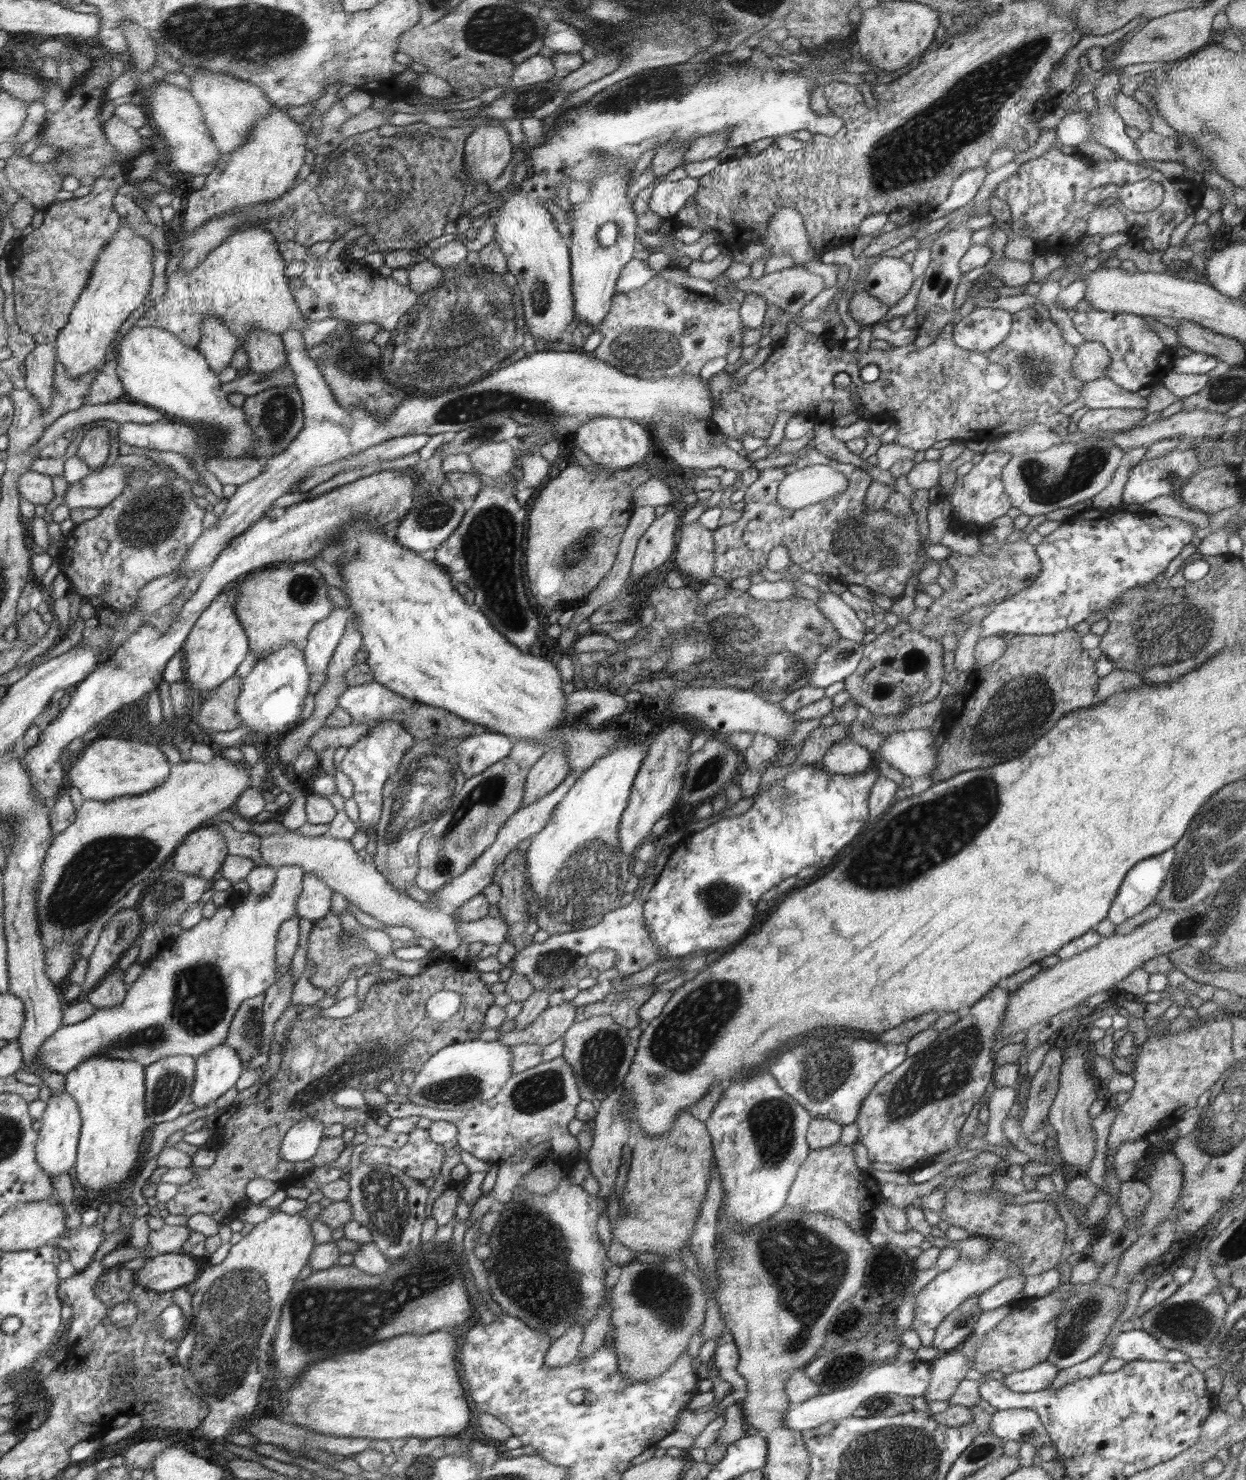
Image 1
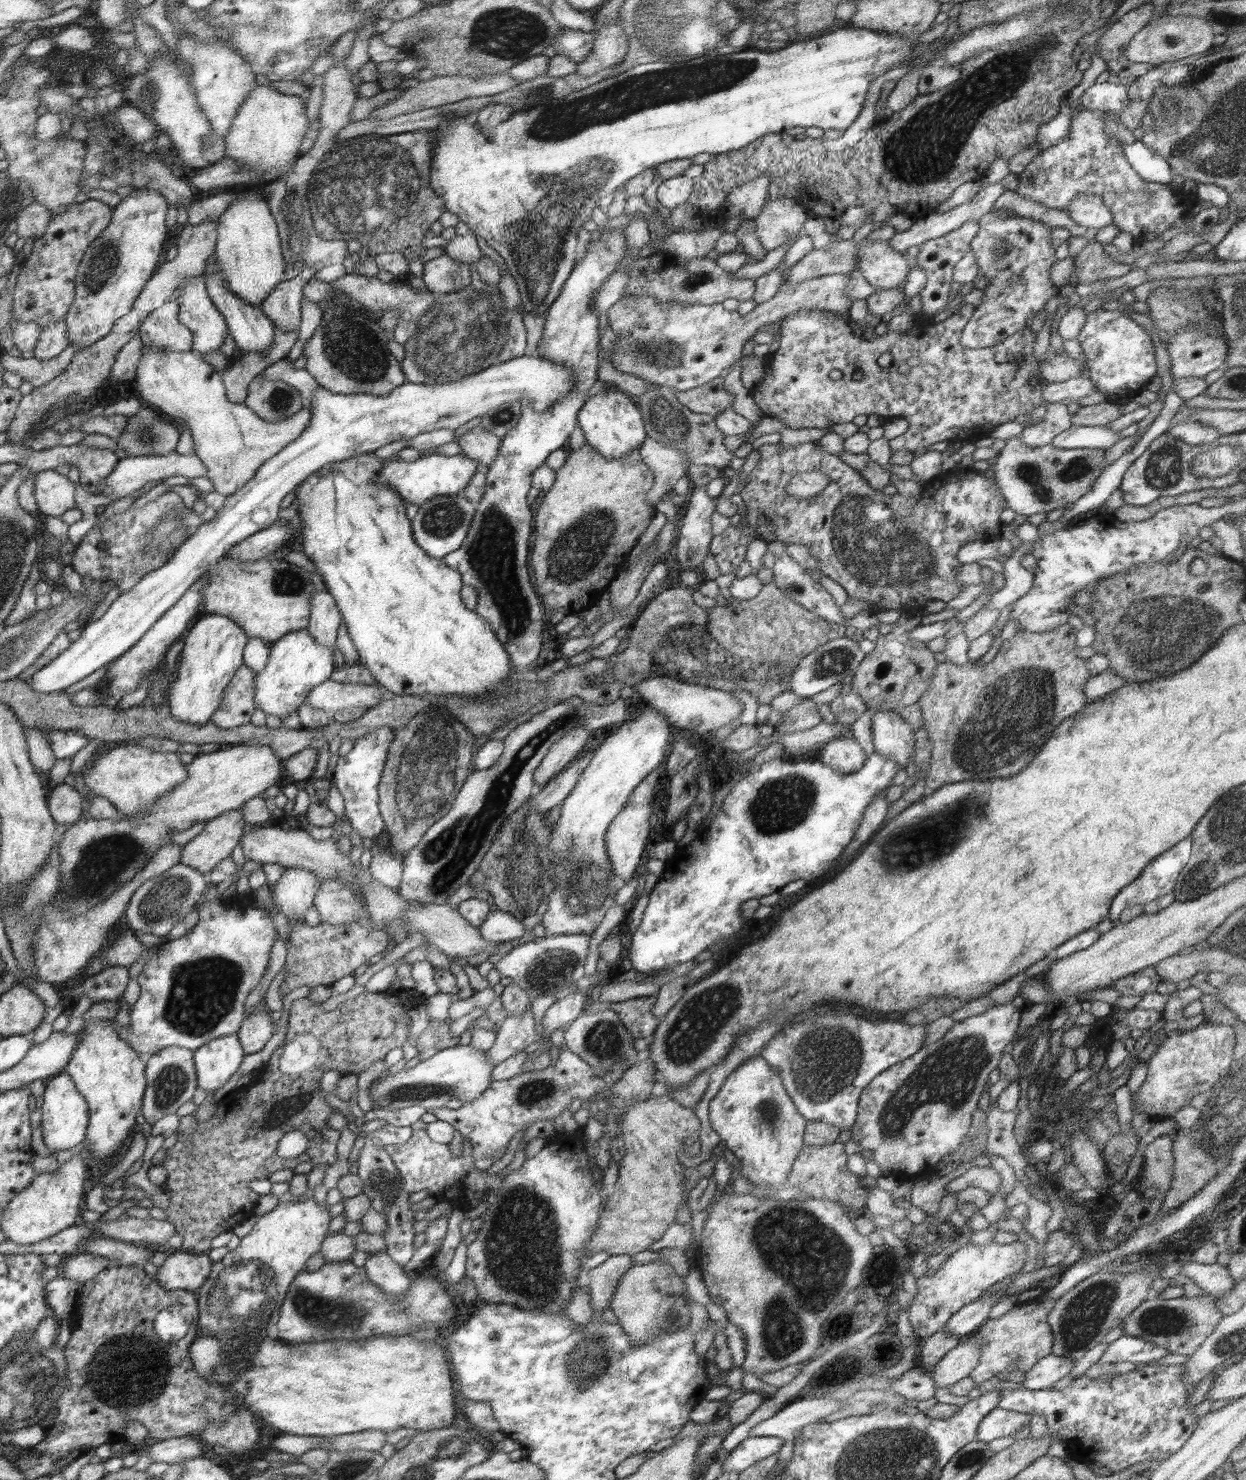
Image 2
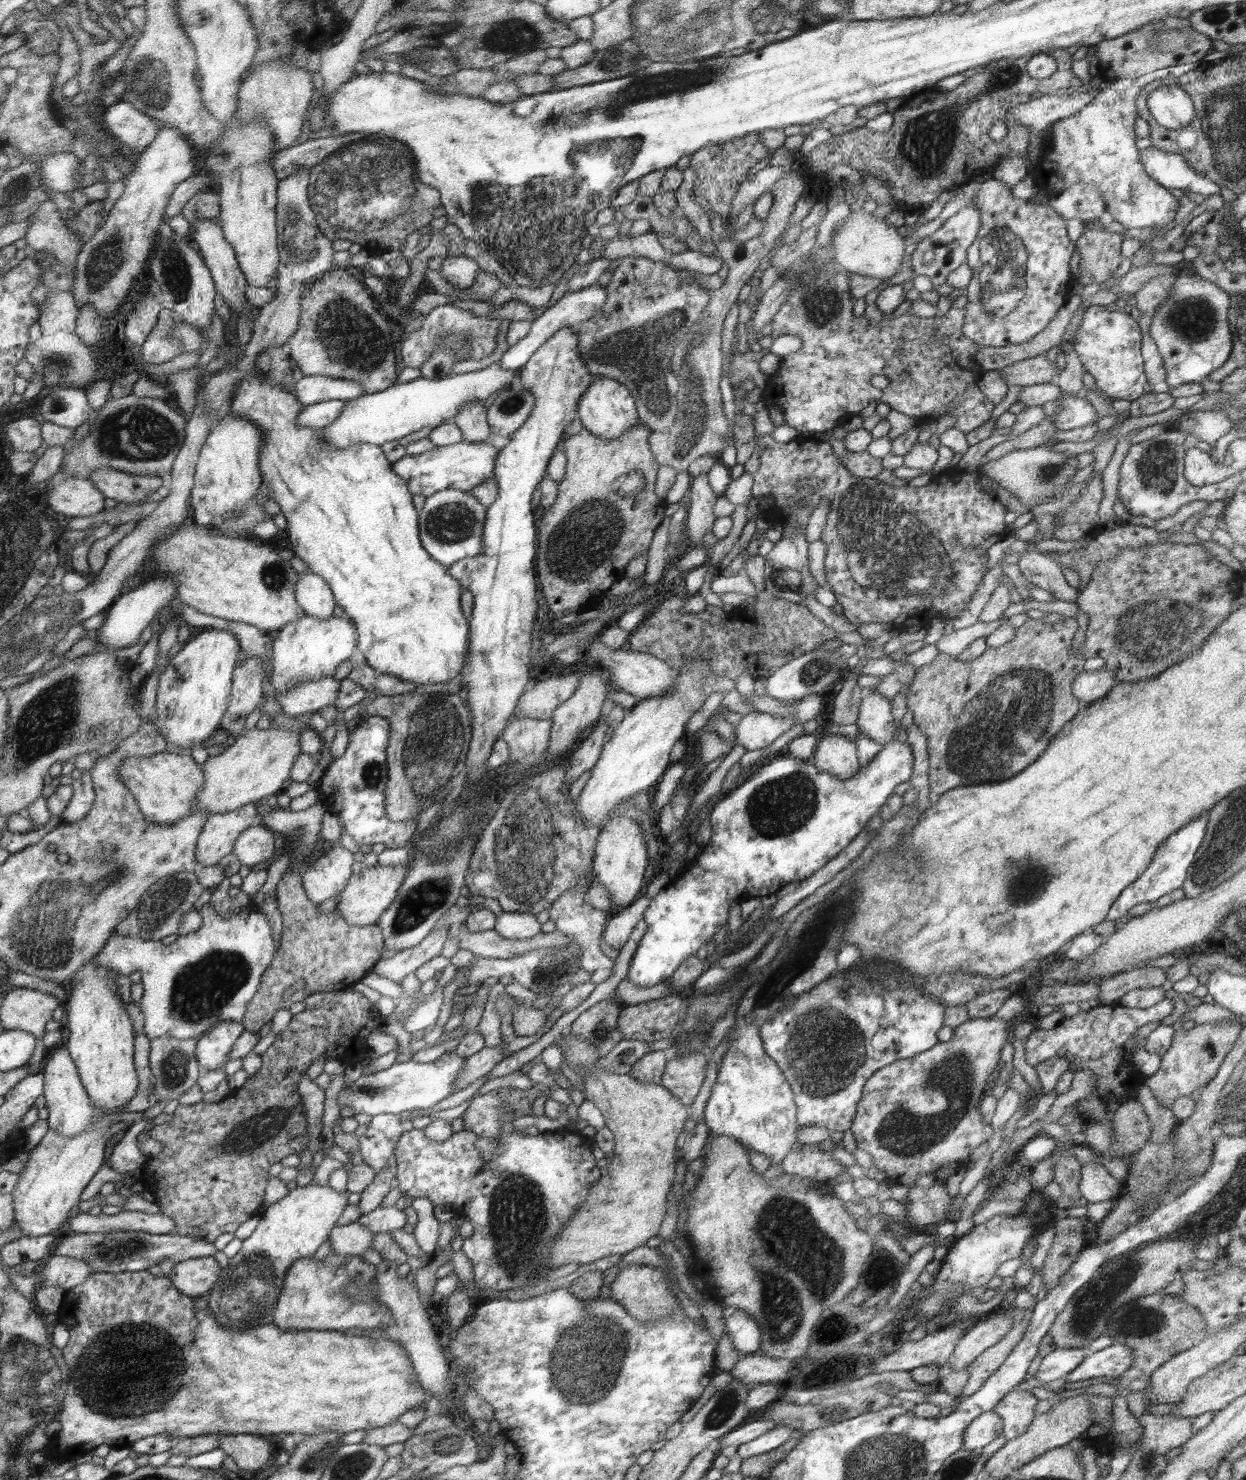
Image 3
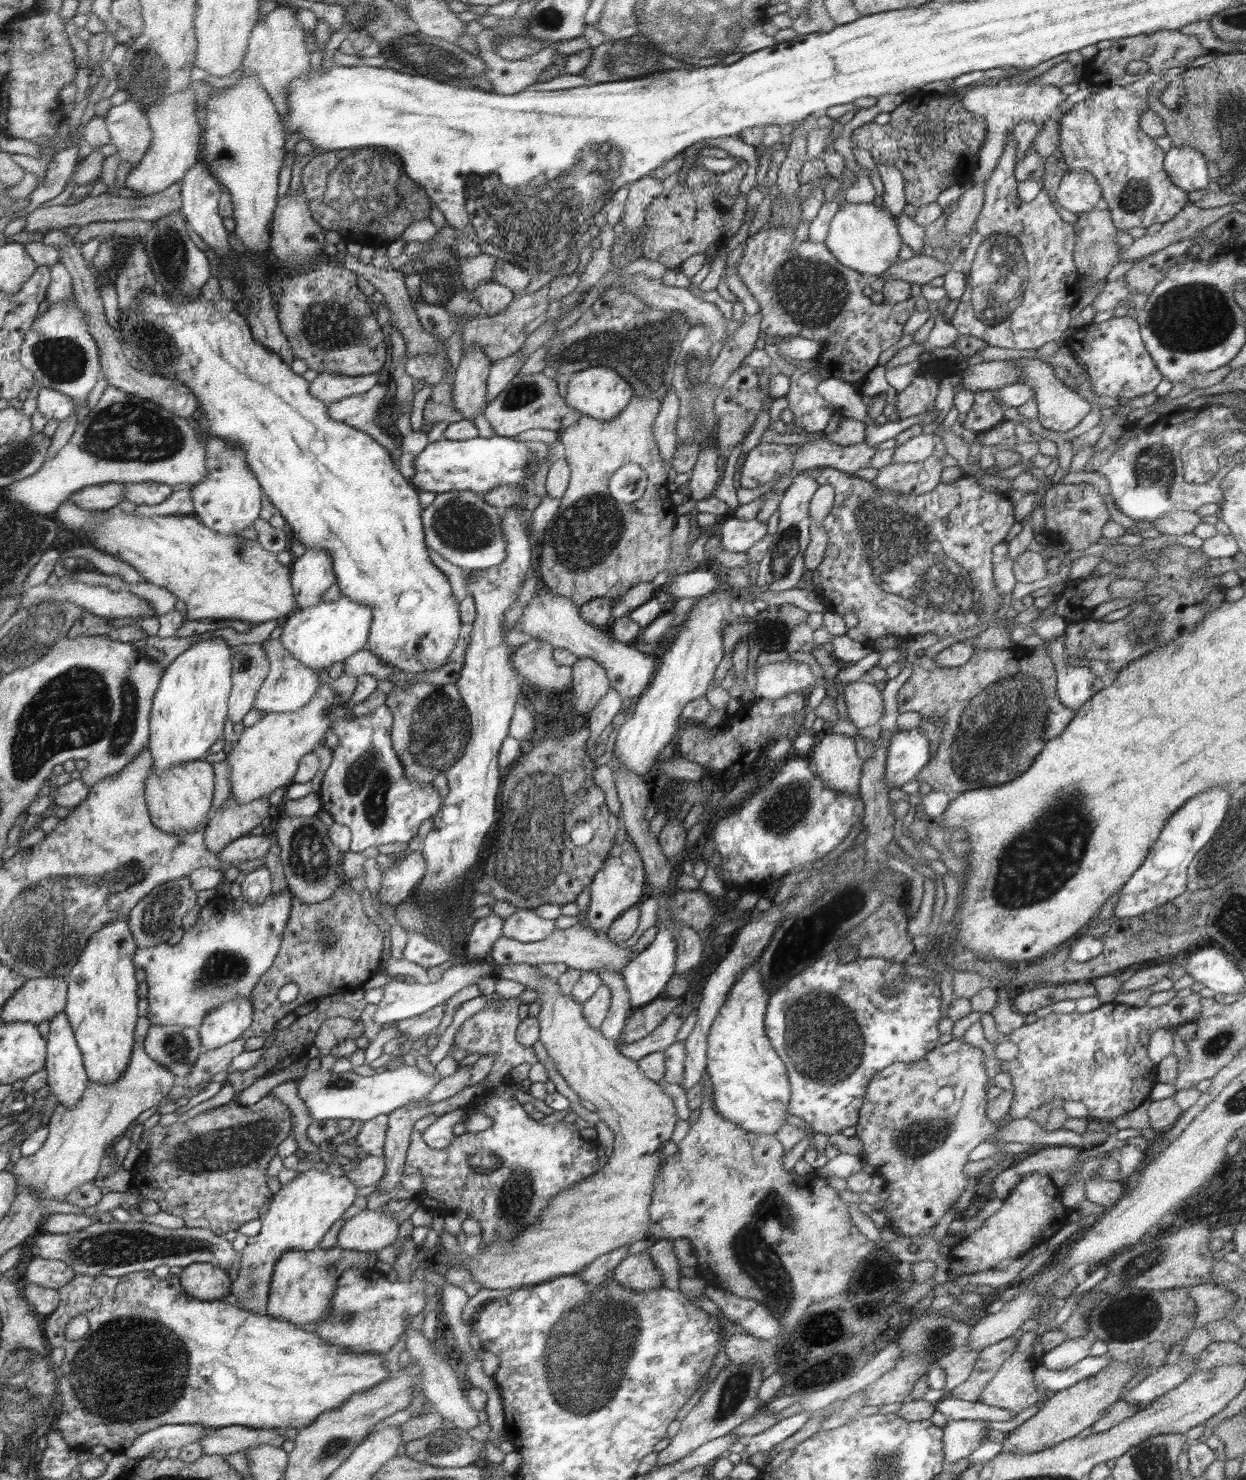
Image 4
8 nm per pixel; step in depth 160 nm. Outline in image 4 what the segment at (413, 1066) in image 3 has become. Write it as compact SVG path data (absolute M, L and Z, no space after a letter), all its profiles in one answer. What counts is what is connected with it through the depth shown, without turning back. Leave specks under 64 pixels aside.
M406 1065L396 1068L396 1070L382 1069L372 1076L357 1075L352 1071L335 1074L332 1073L332 1070L320 1068L318 1071L306 1073L304 1078L297 1082L297 1089L300 1098L304 1100L308 1112L310 1112L310 1116L314 1120L345 1118L368 1122L369 1120L376 1119L377 1116L389 1115L391 1112L397 1111L398 1108L405 1107L407 1104L417 1103L419 1100L423 1101L440 1080L441 1077L438 1072L434 1071L433 1075L428 1075L416 1067L413 1068Z

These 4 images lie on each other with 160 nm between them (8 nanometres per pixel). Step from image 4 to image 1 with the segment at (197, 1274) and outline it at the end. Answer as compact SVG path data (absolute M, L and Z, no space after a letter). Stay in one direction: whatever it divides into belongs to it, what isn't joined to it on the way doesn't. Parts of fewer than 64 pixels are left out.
M168 1252L145 1258L145 1264L135 1272L142 1288L162 1293L196 1282L196 1270L200 1274L200 1264L196 1266L190 1254Z

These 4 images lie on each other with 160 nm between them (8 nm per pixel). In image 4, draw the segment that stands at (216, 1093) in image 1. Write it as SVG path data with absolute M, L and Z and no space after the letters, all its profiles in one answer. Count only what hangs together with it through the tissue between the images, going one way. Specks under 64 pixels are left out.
M236 997L210 1011L199 1028L202 1051L240 1039L253 1022L253 1005L252 997Z

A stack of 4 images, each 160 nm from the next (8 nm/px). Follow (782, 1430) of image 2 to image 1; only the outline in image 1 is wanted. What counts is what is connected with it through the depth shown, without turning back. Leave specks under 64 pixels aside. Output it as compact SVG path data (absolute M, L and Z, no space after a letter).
M914 1360L911 1362L887 1361L884 1366L873 1370L866 1378L857 1382L851 1388L834 1390L827 1394L821 1393L802 1402L800 1405L790 1404L788 1413L784 1415L784 1426L796 1432L806 1431L820 1427L829 1421L838 1421L842 1418L851 1418L854 1411L865 1405L866 1402L879 1396L890 1396L890 1394L900 1394L903 1397L922 1397L929 1388L931 1379L931 1365L926 1361Z

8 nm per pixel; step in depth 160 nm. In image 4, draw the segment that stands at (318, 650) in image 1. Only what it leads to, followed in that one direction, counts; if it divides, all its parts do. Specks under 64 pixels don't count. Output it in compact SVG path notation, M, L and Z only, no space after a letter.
M308 548L290 567L293 591L301 609L322 603L322 594L334 584L334 561L328 550Z

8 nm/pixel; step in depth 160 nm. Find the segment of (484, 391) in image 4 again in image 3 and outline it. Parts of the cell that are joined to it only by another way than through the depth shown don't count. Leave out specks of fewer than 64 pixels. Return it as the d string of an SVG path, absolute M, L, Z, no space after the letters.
M484 400L467 403L454 419L458 429L462 431L464 441L474 442L474 444L489 441L492 430L484 403Z

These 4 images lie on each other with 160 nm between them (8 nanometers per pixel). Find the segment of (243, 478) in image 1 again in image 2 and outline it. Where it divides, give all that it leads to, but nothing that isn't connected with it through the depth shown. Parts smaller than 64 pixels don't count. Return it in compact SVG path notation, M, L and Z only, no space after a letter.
M170 452L169 455L161 456L131 456L120 459L118 466L104 482L104 486L100 488L100 492L96 492L96 495L104 495L105 497L112 497L114 501L131 496L136 490L140 490L141 487L148 482L168 479L175 476L183 476L188 479L194 479L198 477L204 477L206 475L206 468L198 456L178 454L176 452Z

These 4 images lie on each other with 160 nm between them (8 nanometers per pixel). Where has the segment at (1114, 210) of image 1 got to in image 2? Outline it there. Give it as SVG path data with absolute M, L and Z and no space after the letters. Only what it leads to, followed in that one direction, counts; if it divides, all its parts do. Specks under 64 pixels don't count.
M1079 194L1064 212L1091 234L1113 224L1113 213L1103 198L1095 194Z

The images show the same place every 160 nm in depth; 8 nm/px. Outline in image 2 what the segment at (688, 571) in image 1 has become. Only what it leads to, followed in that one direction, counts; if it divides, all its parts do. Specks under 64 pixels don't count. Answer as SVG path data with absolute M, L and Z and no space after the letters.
M707 487L690 490L687 508L681 512L676 529L676 560L684 571L702 566L713 539L711 517L715 499L708 496Z

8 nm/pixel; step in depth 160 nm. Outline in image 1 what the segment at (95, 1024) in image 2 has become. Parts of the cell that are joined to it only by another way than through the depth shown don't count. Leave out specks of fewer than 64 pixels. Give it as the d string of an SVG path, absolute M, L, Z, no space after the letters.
M94 1057L82 1062L74 1071L65 1074L65 1091L73 1096L81 1109L80 1144L77 1147L77 1171L74 1179L77 1189L90 1189L96 1196L106 1196L116 1190L118 1184L128 1182L136 1174L140 1164L140 1146L148 1132L148 1109L144 1108L144 1065L135 1061Z

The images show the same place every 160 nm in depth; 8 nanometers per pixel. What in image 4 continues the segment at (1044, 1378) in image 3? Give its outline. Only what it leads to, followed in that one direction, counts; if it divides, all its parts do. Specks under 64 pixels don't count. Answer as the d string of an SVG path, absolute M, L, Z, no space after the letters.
M1091 1335L1082 1338L1066 1339L1060 1346L1048 1351L1040 1358L1039 1365L1048 1370L1064 1370L1090 1355L1095 1338Z

